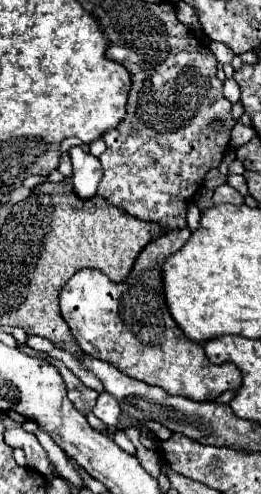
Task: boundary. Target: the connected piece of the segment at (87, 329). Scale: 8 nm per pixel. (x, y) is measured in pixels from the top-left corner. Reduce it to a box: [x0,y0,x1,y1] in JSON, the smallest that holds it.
[60,228,242,402]

